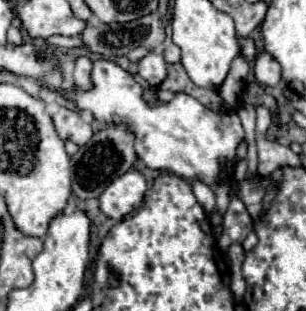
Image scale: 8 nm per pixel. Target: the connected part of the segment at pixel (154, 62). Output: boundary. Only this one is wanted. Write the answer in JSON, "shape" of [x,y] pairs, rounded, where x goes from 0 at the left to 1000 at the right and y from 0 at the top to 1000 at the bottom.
{"shape":[[[493,164],[480,183],[454,196],[454,241],[493,280],[520,280],[546,248],[546,196],[533,190],[533,177],[513,177]]]}

